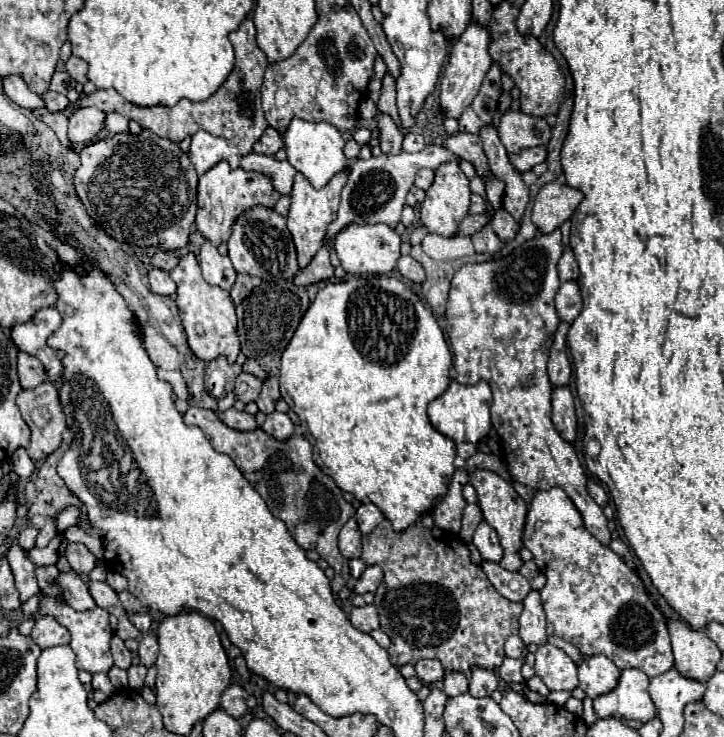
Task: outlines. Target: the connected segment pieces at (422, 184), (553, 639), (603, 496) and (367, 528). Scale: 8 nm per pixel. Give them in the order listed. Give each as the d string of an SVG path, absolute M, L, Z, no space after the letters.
M429 168L419 170L419 174L415 176L415 186L421 188L421 190L427 190L431 186L431 182L433 182L433 176L435 176L435 172L429 170Z
M549 636L549 642L553 644L553 646L559 646L563 652L567 652L573 660L575 660L575 664L579 664L581 662L581 652L573 646L573 644L569 644L567 640L563 640L563 638L557 638L557 636Z
M589 480L589 482L587 482L587 488L589 488L591 498L593 498L601 508L605 508L605 506L607 506L607 492L603 490L603 486L601 486L599 482L595 482L595 480Z
M365 502L365 504L359 506L359 510L355 514L355 520L359 522L359 530L363 534L369 534L383 520L383 514L381 514L381 510L375 504Z

